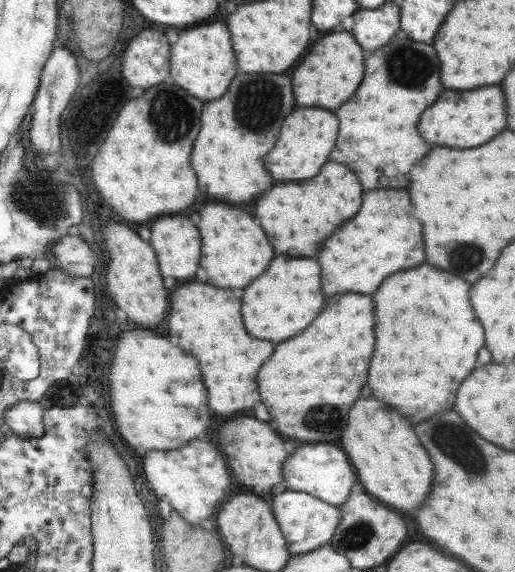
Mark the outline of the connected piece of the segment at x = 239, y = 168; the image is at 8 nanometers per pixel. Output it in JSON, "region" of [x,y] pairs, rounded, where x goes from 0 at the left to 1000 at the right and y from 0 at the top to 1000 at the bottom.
{"region":[[[462,126],[462,140],[447,147],[447,161],[400,180],[400,196],[390,196],[392,234],[377,252],[377,294],[384,294],[384,322],[392,332],[431,353],[482,353],[497,339],[520,332],[528,322],[524,304],[513,297],[509,276],[532,255],[540,227],[551,206],[575,189],[563,136],[544,129],[474,129]]]}

